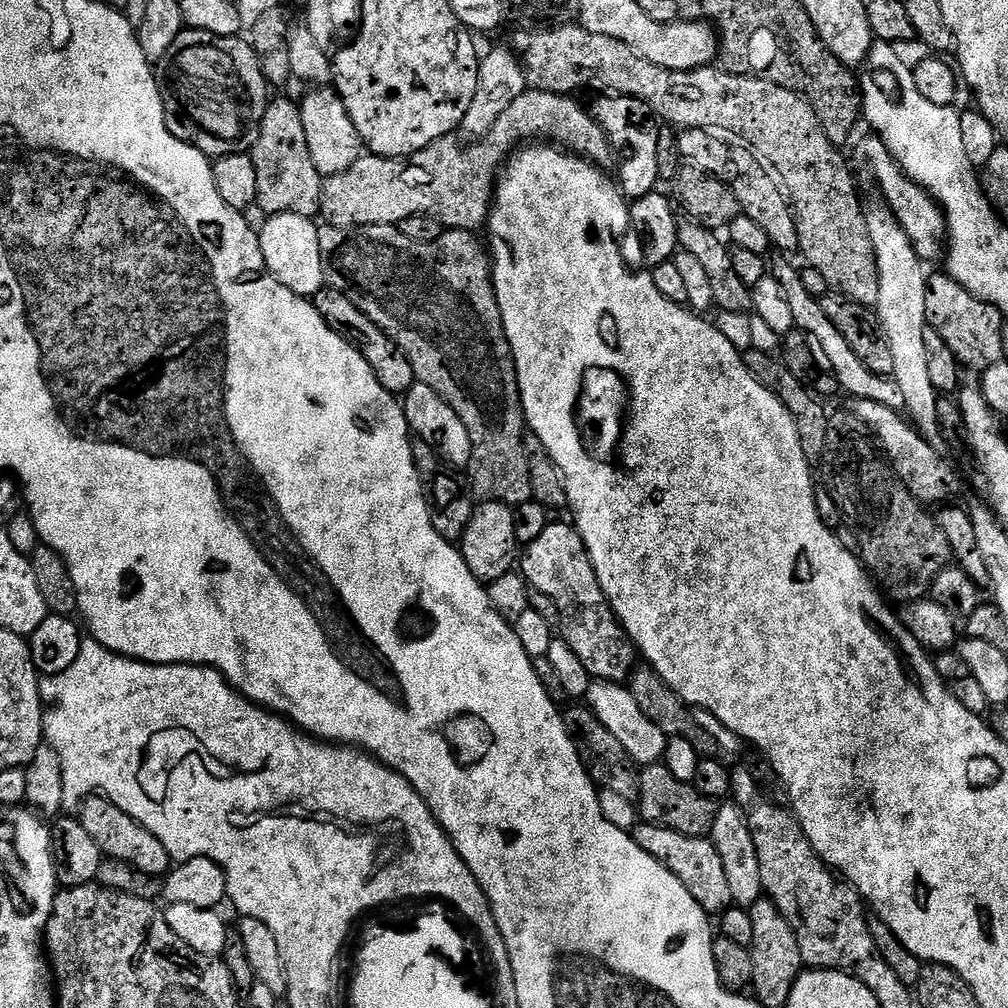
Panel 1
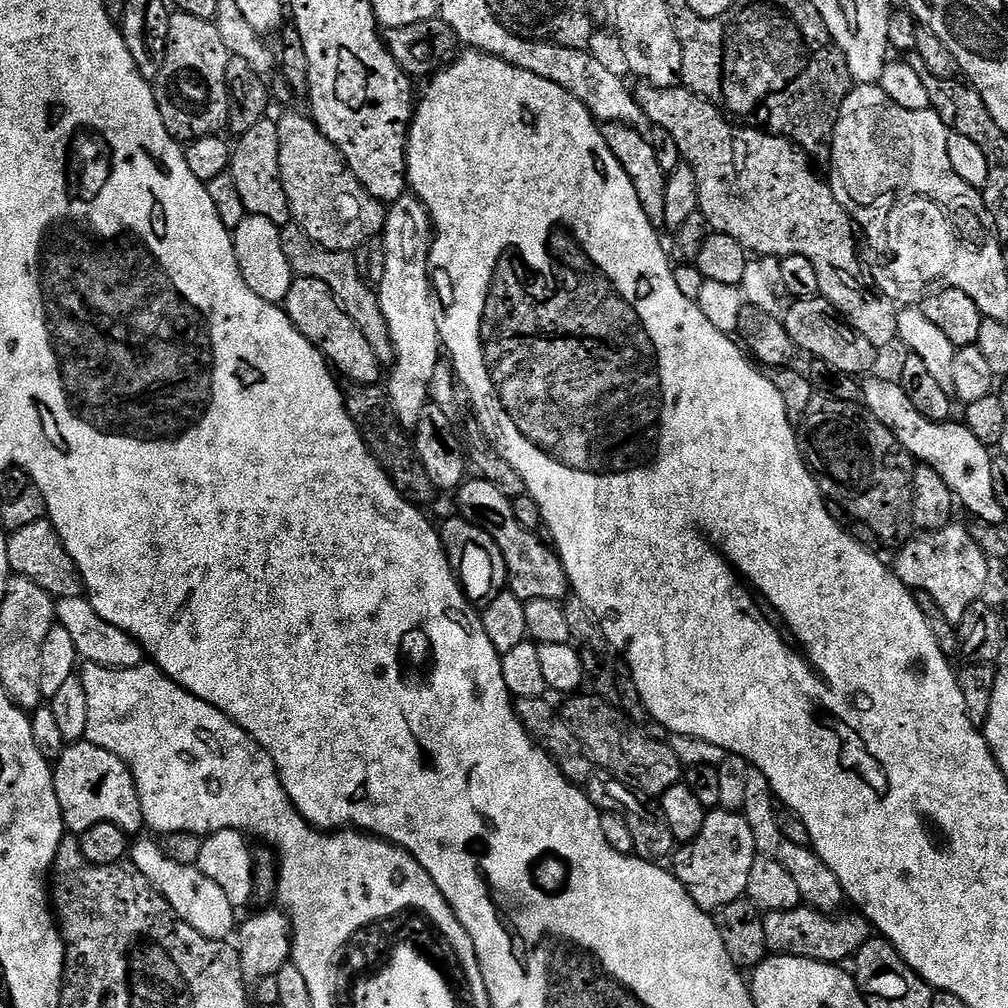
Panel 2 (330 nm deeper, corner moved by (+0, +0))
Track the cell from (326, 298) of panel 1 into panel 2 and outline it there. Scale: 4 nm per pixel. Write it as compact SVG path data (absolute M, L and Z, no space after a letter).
M296 276L282 307L292 325L322 353L325 360L341 377L345 376L343 378L345 381L354 384L381 383L382 365L378 354L374 354L374 350L370 347L370 342L366 342L362 330L358 330L358 326L354 326L354 318L350 318L350 314L346 314L346 310L332 293L330 286L326 286L326 282L322 282L318 278Z

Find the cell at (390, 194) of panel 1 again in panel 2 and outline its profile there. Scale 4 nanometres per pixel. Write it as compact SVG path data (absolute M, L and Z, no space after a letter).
M288 112L276 120L278 126L278 170L282 178L282 190L290 202L292 219L315 244L326 250L355 253L358 246L367 240L377 239L384 231L385 205L375 200L358 182L358 178L348 169L344 155L320 132L320 127L311 115Z

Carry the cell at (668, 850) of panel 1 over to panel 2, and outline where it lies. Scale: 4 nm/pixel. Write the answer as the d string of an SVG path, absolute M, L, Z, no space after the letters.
M722 807L713 808L705 815L698 838L687 841L675 853L674 875L678 882L682 882L690 898L694 898L701 912L715 914L722 906L741 899L747 893L750 866L754 866L757 859L754 834L743 814L728 812Z

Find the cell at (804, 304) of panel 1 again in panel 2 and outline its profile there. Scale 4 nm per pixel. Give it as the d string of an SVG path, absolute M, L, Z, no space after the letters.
M877 378L870 380L862 388L862 404L868 413L878 418L878 422L882 422L882 426L886 426L886 430L890 430L894 438L898 438L913 461L930 466L938 470L938 474L942 474L942 482L950 486L963 511L965 508L970 515L977 516L980 524L1003 525L1006 509L994 496L993 477L990 475L993 457L990 449L978 442L978 438L974 438L974 434L970 434L963 423L936 423L927 420L914 408L900 383Z

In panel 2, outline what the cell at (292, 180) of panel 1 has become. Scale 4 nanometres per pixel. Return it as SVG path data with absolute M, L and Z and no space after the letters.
M265 118L251 130L246 130L235 141L232 148L231 173L234 186L238 186L238 195L242 198L242 206L249 216L270 218L270 222L278 225L293 223L290 202L286 198L286 190L282 190L282 178L278 170L278 126L276 120Z

